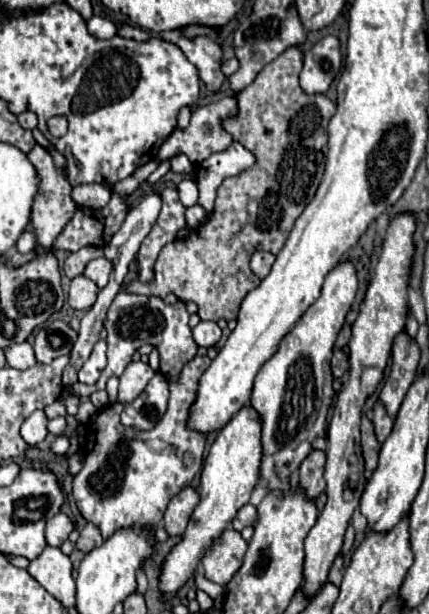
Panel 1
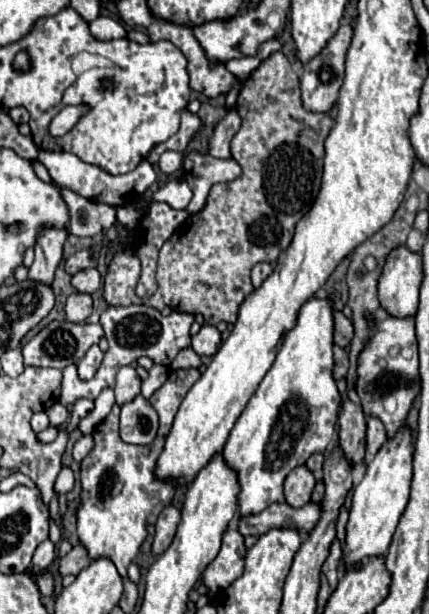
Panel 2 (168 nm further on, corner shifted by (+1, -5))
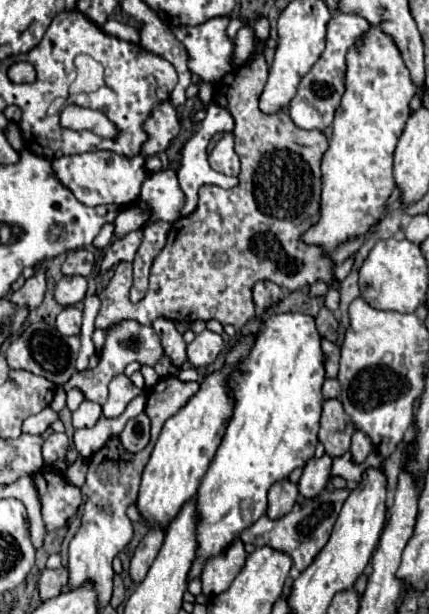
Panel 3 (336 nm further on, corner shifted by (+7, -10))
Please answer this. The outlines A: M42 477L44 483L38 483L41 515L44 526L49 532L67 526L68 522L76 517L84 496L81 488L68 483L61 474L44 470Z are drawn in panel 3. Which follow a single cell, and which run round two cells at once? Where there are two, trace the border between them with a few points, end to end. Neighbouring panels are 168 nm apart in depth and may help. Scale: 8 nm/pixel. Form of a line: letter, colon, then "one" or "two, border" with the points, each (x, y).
A: one

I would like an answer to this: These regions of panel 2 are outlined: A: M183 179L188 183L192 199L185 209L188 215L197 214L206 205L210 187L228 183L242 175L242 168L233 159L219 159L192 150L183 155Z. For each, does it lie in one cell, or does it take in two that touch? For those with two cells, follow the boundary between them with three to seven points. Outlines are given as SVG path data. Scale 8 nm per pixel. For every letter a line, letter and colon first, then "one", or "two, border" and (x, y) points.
A: one

